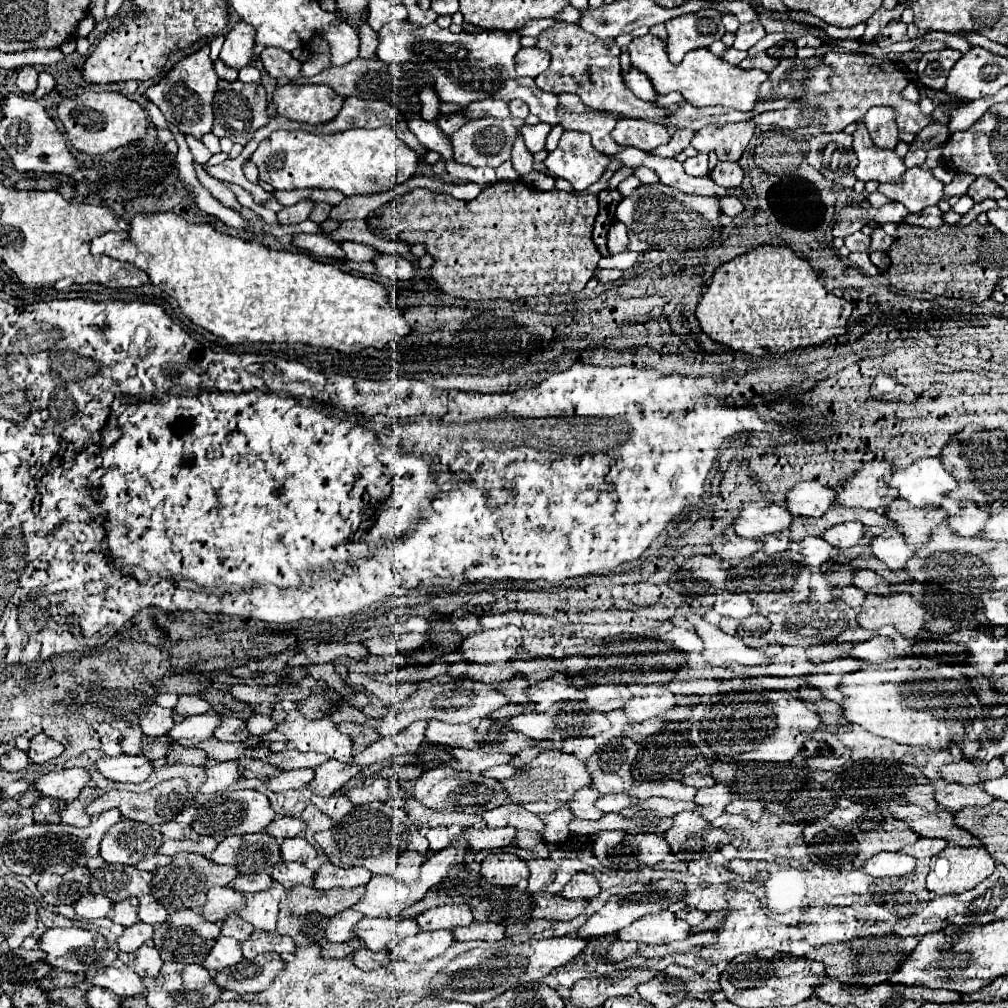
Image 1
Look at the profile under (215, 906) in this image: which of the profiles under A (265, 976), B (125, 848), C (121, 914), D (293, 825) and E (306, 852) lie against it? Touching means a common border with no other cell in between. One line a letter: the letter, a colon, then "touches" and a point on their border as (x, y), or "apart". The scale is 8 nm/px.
A: apart
B: apart
C: apart
D: apart
E: apart

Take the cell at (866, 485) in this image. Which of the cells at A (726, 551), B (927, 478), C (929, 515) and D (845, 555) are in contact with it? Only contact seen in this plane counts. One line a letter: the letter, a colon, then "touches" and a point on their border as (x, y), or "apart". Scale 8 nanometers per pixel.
A: apart
B: touches (894, 486)
C: touches (889, 504)
D: apart

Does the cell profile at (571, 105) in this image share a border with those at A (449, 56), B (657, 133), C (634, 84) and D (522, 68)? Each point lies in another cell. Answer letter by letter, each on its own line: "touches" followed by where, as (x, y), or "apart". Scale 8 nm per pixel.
A: touches (557, 108)
B: touches (613, 134)
C: apart
D: apart

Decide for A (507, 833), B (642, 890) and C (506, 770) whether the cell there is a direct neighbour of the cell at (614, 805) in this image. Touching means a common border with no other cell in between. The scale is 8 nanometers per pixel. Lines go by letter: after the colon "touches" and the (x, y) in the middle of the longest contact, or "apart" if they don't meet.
A: apart
B: apart
C: apart

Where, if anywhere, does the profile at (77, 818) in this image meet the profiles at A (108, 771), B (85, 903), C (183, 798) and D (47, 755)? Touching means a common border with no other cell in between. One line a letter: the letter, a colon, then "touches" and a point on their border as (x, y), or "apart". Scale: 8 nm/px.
A: apart
B: apart
C: touches (87, 812)
D: apart

